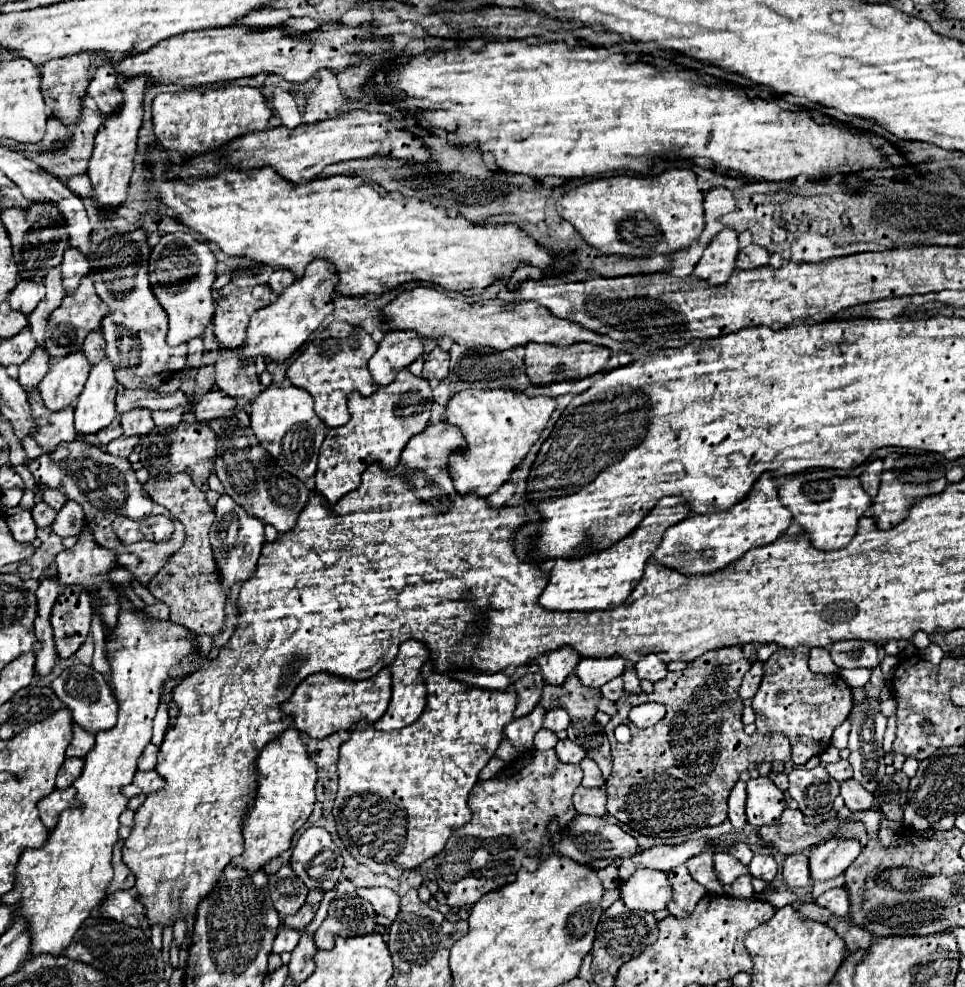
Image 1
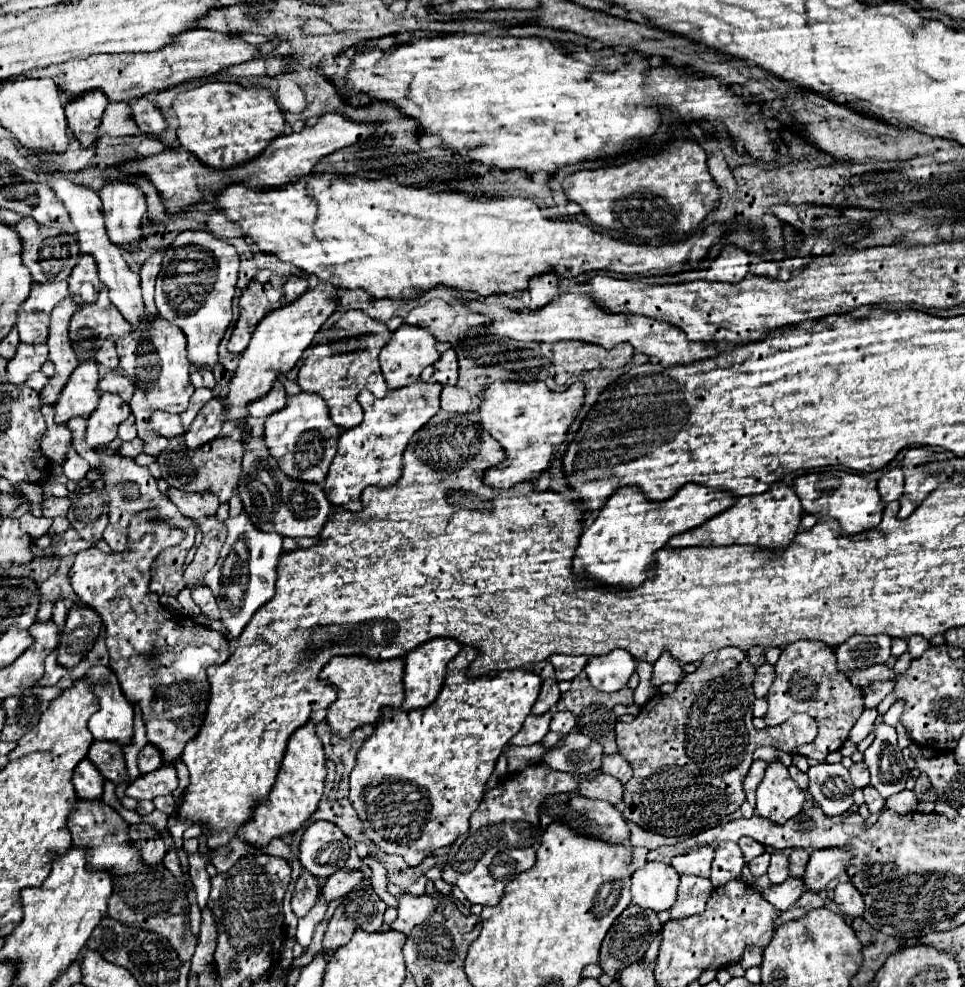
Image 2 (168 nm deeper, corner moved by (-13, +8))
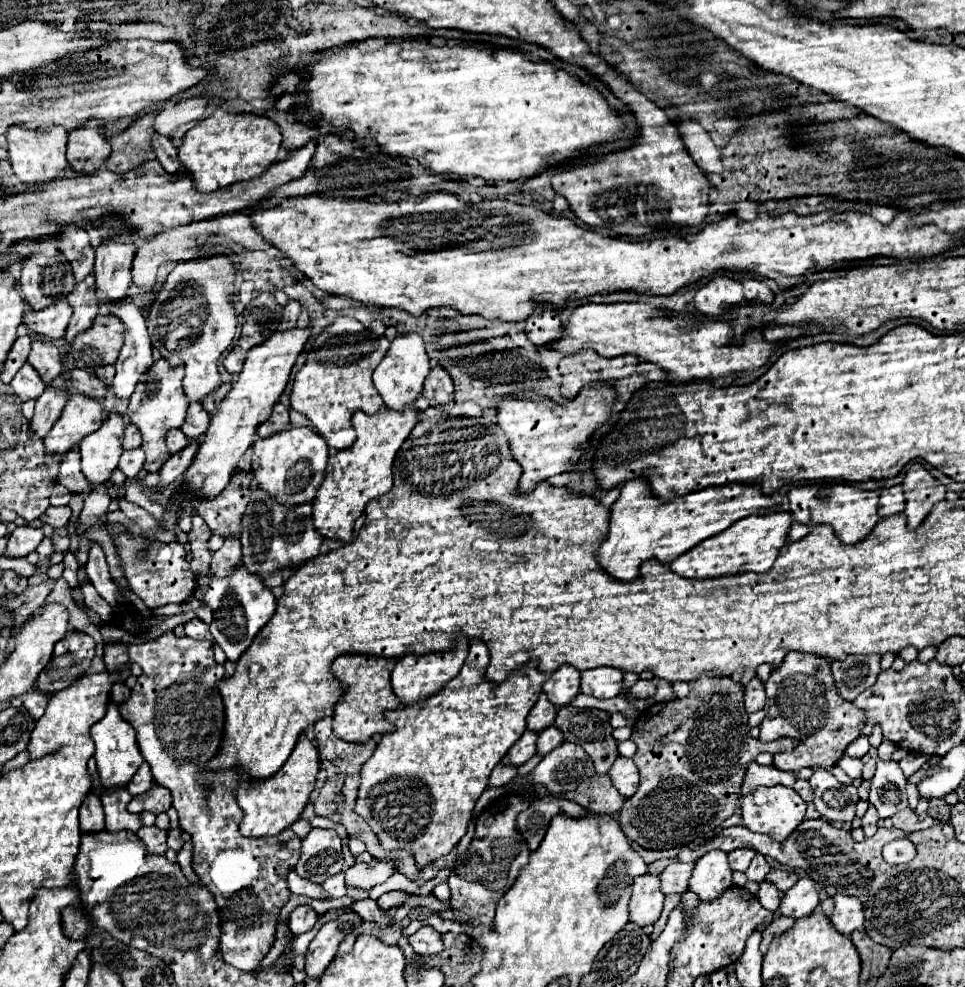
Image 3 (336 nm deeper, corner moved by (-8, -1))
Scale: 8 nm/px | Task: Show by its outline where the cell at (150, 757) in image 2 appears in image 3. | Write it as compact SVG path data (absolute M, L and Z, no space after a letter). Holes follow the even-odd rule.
M144 762L144 764L140 766L140 770L136 772L136 776L132 778L132 784L128 784L128 792L130 792L132 796L140 796L142 792L148 792L148 790L152 788L152 784L154 784L152 772L150 772L148 764Z

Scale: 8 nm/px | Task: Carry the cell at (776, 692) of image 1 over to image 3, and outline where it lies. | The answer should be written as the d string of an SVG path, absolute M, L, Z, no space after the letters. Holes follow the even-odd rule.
M788 652L784 664L774 668L764 684L766 688L766 716L760 724L760 740L772 742L780 738L796 738L800 746L790 752L774 754L778 770L798 772L802 768L830 770L844 754L850 742L860 736L866 714L854 704L836 696L836 686L830 672L830 662L814 654Z

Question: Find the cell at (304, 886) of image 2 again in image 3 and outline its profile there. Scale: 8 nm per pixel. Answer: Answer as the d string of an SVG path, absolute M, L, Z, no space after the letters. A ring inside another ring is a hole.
M298 906L288 918L288 926L290 926L290 932L294 936L298 936L298 934L312 930L316 920L318 920L318 914L314 912L312 906Z

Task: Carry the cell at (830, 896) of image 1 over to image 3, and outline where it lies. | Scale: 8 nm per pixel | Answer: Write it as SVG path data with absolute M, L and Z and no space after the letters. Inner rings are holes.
M834 896L834 904L836 908L830 920L840 934L848 936L850 932L864 928L864 906L856 896Z

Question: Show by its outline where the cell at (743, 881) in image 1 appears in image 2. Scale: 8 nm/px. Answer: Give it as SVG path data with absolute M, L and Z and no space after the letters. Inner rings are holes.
M763 853L759 857L755 857L751 863L749 863L749 871L753 873L753 877L761 877L767 873L767 867L769 867L769 853Z

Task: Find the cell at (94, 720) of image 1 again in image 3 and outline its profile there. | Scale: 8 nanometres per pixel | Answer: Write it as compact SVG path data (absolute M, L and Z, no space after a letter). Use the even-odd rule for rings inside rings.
M108 704L106 716L92 726L92 740L96 744L96 764L98 764L98 780L100 780L100 790L96 790L96 796L102 796L106 790L112 788L126 788L140 764L144 762L138 744L136 744L136 732L134 728L122 720L116 704Z

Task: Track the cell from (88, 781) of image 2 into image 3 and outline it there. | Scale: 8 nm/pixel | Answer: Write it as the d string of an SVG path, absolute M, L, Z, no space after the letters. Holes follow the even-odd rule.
M96 794L88 796L88 802L80 808L80 830L82 832L102 832L104 830L104 810Z

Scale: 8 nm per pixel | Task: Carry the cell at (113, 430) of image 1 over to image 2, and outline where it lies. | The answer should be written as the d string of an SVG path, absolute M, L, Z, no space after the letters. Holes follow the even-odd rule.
M129 415L121 425L119 425L119 437L123 441L131 441L137 437L137 427L135 427L135 419L133 415Z

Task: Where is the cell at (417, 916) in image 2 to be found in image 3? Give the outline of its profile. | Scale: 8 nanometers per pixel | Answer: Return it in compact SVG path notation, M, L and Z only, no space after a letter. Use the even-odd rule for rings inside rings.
M430 926L420 928L414 936L408 938L408 942L412 944L416 954L424 954L424 956L434 956L434 954L440 954L444 950L442 936Z

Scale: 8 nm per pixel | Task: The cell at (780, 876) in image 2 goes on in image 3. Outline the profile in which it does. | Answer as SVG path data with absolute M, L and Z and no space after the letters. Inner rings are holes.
M762 882L762 884L760 884L760 892L758 892L756 896L758 896L760 904L762 904L766 910L770 910L770 912L776 912L776 910L778 910L780 892L778 892L778 888L774 888L774 884Z

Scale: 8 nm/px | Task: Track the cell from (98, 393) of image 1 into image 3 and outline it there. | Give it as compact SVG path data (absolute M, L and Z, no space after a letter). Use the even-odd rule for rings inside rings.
M112 414L98 432L88 434L80 442L82 472L92 484L106 484L118 466L122 448L124 424L118 414Z

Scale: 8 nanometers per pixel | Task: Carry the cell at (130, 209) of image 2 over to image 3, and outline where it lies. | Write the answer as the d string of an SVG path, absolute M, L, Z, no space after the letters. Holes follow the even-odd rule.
M106 240L96 250L94 278L100 304L116 304L128 298L132 284L130 270L134 260L134 246Z

